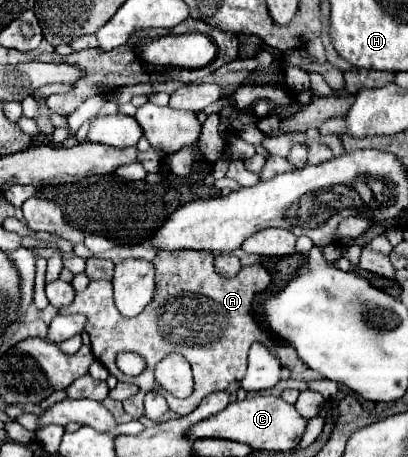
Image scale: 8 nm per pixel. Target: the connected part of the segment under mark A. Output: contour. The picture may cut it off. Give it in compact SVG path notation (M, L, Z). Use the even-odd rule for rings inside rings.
M167 251L157 253L153 265L155 265L155 297L151 303L145 305L145 309L133 317L123 317L113 301L113 287L109 281L91 281L89 287L75 295L75 301L59 309L59 315L73 315L81 313L87 317L85 331L91 337L91 347L95 357L109 369L111 375L115 375L119 381L133 383L139 387L137 395L123 401L125 413L129 413L133 419L143 417L143 397L149 389L161 391L151 371L155 369L157 361L161 357L167 357L167 353L181 353L193 369L195 377L195 389L187 399L177 399L169 393L163 393L163 397L169 403L169 409L177 415L189 415L203 397L207 397L213 391L223 391L231 381L241 381L245 377L247 369L247 351L251 343L259 341L267 345L279 359L283 367L289 367L293 373L301 373L307 369L307 365L297 357L297 351L287 341L277 341L267 329L263 329L253 315L253 299L257 293L269 289L271 275L267 269L259 263L243 267L241 273L235 279L223 279L215 273L213 267L215 255L213 253L193 253L193 251L181 251L179 255L169 255ZM119 351L135 351L141 357L147 359L145 373L137 377L123 375L115 365L115 355Z

